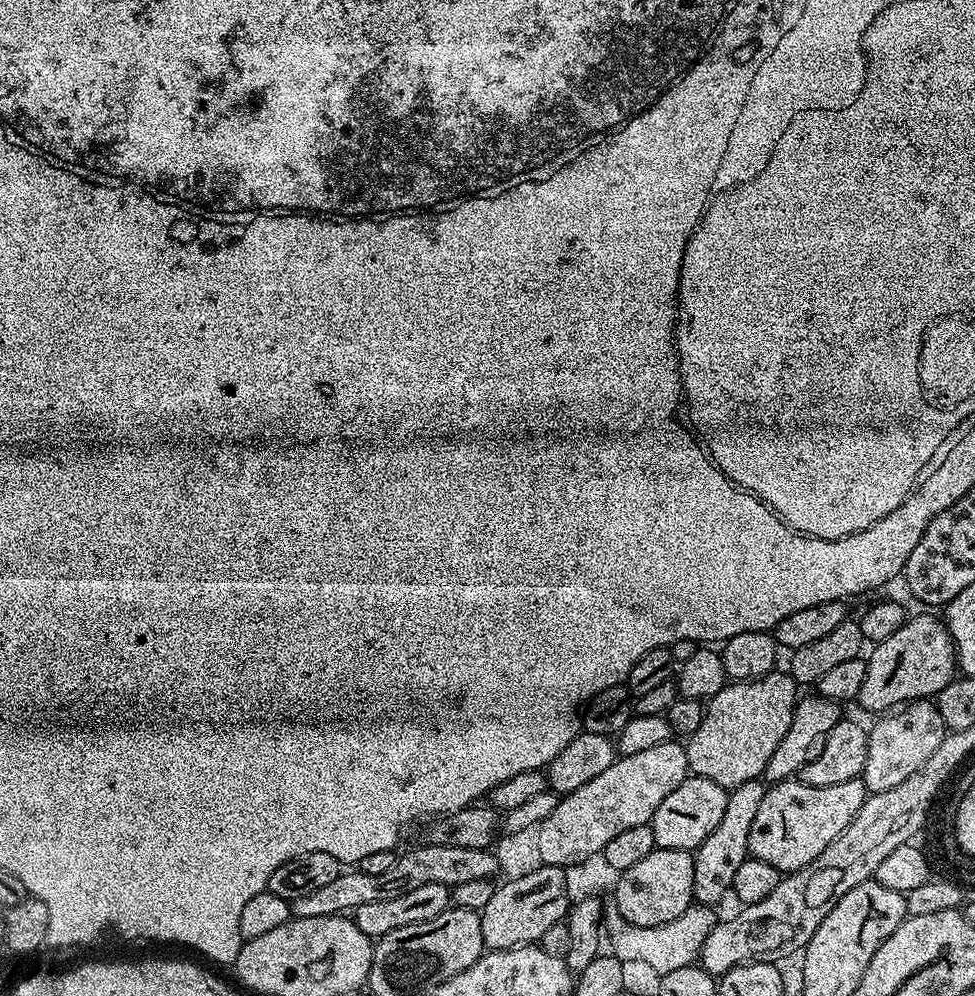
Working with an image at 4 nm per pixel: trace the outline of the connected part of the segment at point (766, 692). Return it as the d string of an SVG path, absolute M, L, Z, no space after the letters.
M784 670L767 672L757 680L725 683L724 688L707 701L702 726L698 726L698 730L694 730L694 734L687 737L689 773L710 778L710 782L718 782L718 786L729 790L742 786L742 782L761 779L766 770L766 762L770 762L770 754L778 750L778 742L782 742L782 738L786 738L786 730L790 730L797 699L798 685Z

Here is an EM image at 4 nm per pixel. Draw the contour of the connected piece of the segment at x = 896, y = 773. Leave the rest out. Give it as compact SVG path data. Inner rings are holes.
M931 699L918 700L905 704L891 714L884 714L873 728L867 729L868 749L866 750L866 766L864 767L864 787L869 793L890 790L898 786L898 782L906 782L918 766L938 750L943 742L946 729L942 722L942 714L938 714L935 703Z

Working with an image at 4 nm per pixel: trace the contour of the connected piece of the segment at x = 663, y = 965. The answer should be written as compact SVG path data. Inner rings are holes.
M615 906L603 913L603 927L606 929L606 940L612 943L611 955L624 961L625 965L641 964L644 968L656 972L657 977L670 974L670 970L678 970L687 964L696 964L700 960L700 947L706 942L710 930L718 922L718 916L708 906L693 906L686 909L674 922L666 922L662 926L634 927Z

